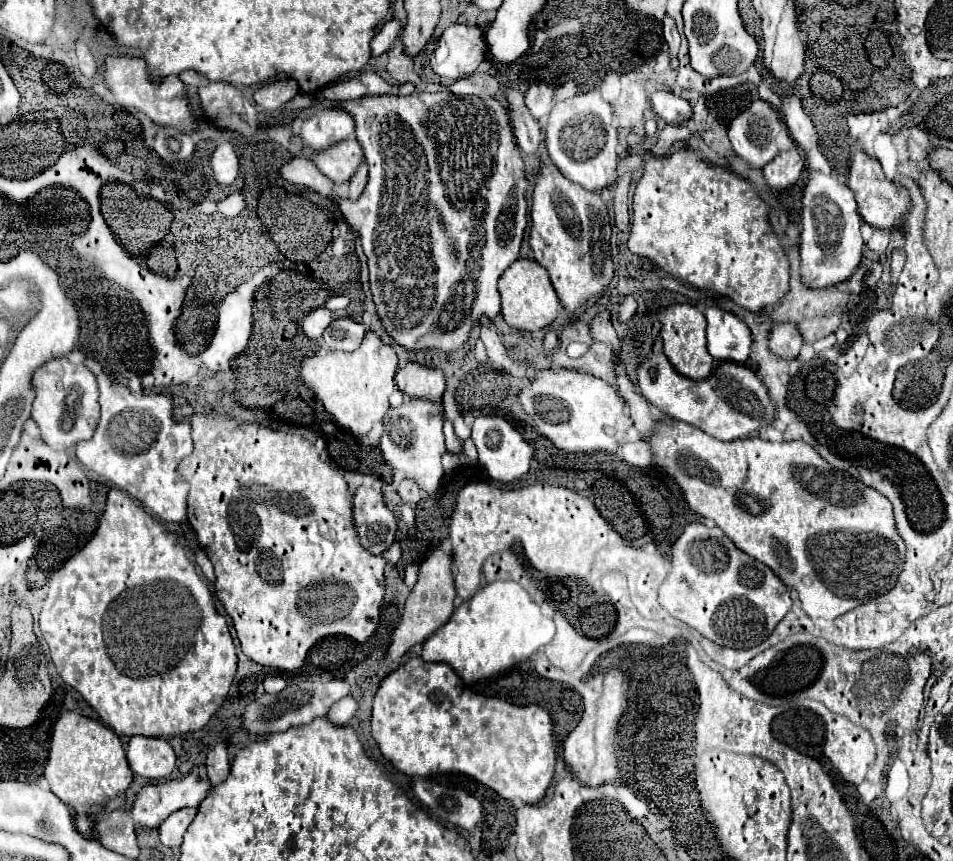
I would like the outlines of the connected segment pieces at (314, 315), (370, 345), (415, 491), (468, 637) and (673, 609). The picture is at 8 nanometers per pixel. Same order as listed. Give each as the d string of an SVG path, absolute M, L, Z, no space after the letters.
M320 307L320 309L314 309L310 311L304 321L302 321L302 329L304 333L310 337L310 339L320 339L324 329L330 325L330 321L334 321L334 311L326 309L326 307Z
M366 333L362 344L356 351L326 351L320 353L316 345L316 353L302 361L300 365L300 379L316 393L334 419L350 429L354 435L366 435L376 421L388 411L388 397L396 389L394 375L398 357L394 351L395 345L384 345L376 333Z
M408 477L400 481L400 485L398 485L398 493L400 493L402 501L404 501L404 503L410 503L412 507L420 501L420 489L418 489L418 485L414 485Z
M494 581L486 587L482 587L472 599L464 601L448 619L446 625L442 625L436 633L432 633L424 645L422 645L422 659L432 661L432 663L448 663L458 677L470 685L488 677L494 677L498 673L510 671L514 665L518 665L524 659L530 659L532 653L536 653L540 647L550 643L554 637L554 621L546 617L532 601L532 597L514 581Z
M690 523L672 547L672 569L660 587L660 605L706 639L734 649L750 649L770 637L792 607L786 587L770 567L740 551L718 527Z

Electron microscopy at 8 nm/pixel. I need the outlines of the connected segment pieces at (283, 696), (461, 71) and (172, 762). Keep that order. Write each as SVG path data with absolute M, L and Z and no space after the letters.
M300 681L288 685L284 691L276 695L262 695L260 699L252 701L246 711L244 711L244 729L258 733L258 735L268 735L276 731L286 731L294 725L304 725L310 723L314 717L324 717L328 709L342 697L350 693L350 687L346 681L330 681L330 683L320 683L320 681Z
M450 25L438 41L436 51L430 57L434 73L452 81L468 77L478 69L486 55L486 41L480 27L474 25Z
M132 737L128 743L128 763L136 775L148 779L166 777L176 766L176 754L168 741L152 737Z

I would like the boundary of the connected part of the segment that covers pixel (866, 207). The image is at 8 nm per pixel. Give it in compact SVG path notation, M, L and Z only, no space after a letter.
M856 153L854 159L852 159L852 165L850 165L850 177L848 177L848 187L854 191L854 197L856 197L856 203L858 203L858 213L862 215L862 219L876 227L876 229L886 229L886 231L892 231L892 229L902 229L904 225L904 217L908 215L910 207L912 207L912 201L910 201L910 195L908 195L908 189L902 187L900 183L888 179L880 167L880 161L866 155L866 153Z

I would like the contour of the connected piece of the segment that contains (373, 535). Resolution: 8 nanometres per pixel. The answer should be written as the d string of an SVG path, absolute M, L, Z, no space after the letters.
M372 487L356 491L354 521L360 543L374 555L382 555L396 539L398 517L386 507L384 495Z

